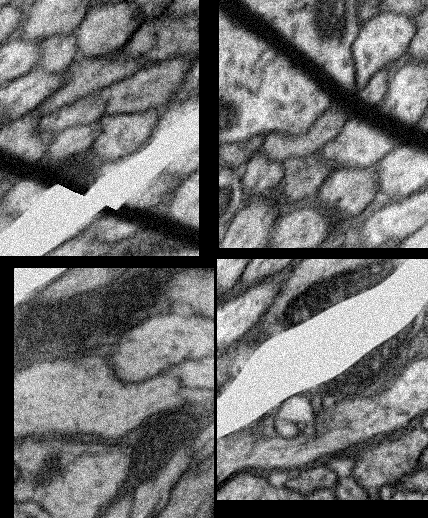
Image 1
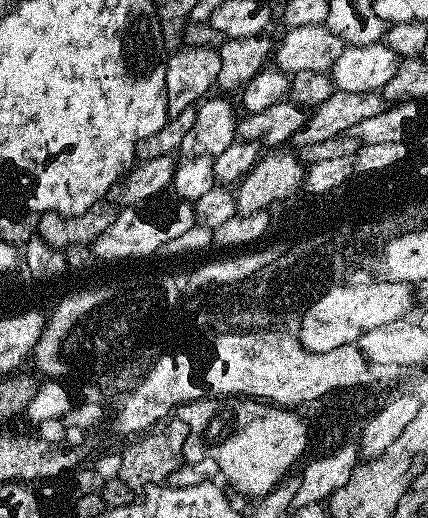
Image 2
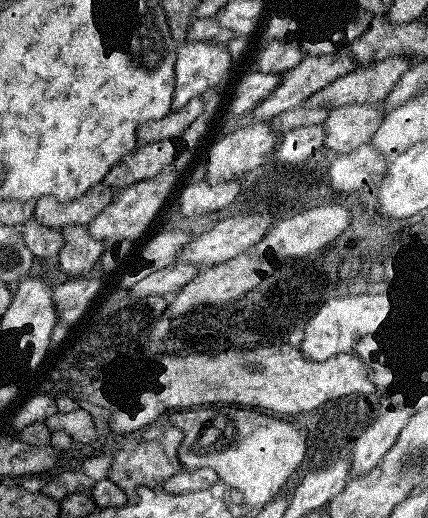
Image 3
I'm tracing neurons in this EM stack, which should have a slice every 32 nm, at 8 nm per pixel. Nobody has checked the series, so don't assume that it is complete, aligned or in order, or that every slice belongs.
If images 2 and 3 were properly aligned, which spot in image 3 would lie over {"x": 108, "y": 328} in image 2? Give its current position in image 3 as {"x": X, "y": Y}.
{"x": 98, "y": 344}

